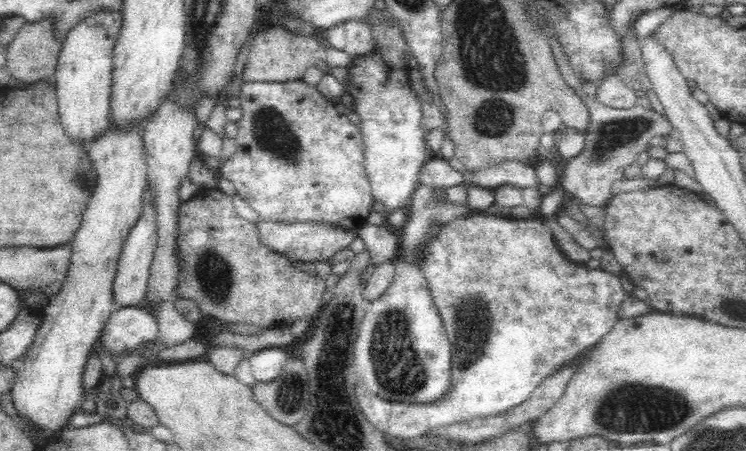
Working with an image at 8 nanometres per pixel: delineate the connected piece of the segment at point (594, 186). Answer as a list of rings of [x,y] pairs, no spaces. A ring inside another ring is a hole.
[[[547,24],[544,26],[543,34],[547,38],[558,70],[565,82],[578,93],[590,111],[590,124],[584,132],[584,148],[578,156],[567,161],[561,178],[562,182],[558,186],[562,186],[567,194],[580,198],[584,204],[604,207],[612,196],[610,188],[613,183],[616,180],[625,180],[623,168],[636,162],[637,156],[649,147],[648,142],[651,138],[673,134],[674,128],[666,117],[654,111],[652,107],[643,108],[636,104],[629,109],[612,108],[584,94],[581,82],[572,73],[563,48]]]

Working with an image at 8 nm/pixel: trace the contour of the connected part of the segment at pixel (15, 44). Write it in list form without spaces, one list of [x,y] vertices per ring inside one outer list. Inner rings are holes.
[[[44,18],[40,22],[32,22],[32,24],[24,23],[5,50],[5,69],[14,81],[25,85],[42,81],[55,75],[60,48],[61,45],[53,33],[51,20]]]

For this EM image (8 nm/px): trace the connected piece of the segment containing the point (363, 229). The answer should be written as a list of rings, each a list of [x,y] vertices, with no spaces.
[[[372,219],[357,228],[359,237],[365,242],[365,248],[370,255],[370,264],[378,265],[386,260],[395,260],[399,254],[399,232],[389,230],[384,224]]]

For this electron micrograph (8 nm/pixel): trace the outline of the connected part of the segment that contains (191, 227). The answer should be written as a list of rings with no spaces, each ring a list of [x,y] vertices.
[[[202,188],[198,190],[191,199],[183,201],[178,214],[178,238],[176,239],[178,239],[178,248],[176,249],[178,249],[178,257],[180,257],[180,264],[182,264],[179,275],[179,286],[177,287],[177,296],[179,298],[194,300],[198,304],[204,320],[224,320],[225,322],[233,324],[244,322],[256,325],[257,327],[272,328],[288,320],[288,318],[306,318],[306,316],[313,316],[322,306],[323,301],[321,299],[326,292],[326,279],[320,277],[312,270],[308,270],[308,268],[304,266],[293,263],[283,254],[278,254],[270,250],[267,246],[264,246],[262,242],[260,242],[256,225],[240,217],[236,209],[234,209],[232,197],[220,191],[219,188]]]

